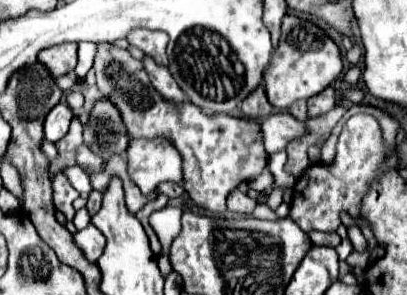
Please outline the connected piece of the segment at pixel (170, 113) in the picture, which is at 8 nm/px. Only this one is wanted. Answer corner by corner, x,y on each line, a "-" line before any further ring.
101,43
97,49
95,57
95,73
97,73
97,85
103,97
109,97
117,109
123,115
123,121
127,125
127,133
131,139
151,139
151,137
167,137
179,155
183,157
183,185
185,191
189,193
191,201
207,209
211,213
225,213
227,211
227,195
239,187
239,183
249,181
251,177
257,177
269,163
269,153
263,147
263,135
261,135
261,125
253,119
243,119
243,117
231,117
231,115
205,115
197,105
189,103
187,105
167,105
163,97
155,91
151,85
141,61
133,59
129,51
111,47
109,43

